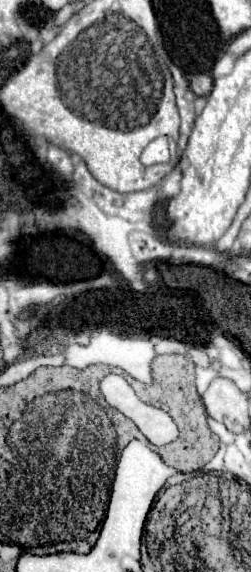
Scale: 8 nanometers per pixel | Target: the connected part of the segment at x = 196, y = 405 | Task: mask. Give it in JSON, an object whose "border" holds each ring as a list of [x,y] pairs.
{"border":[[[159,355],[153,363],[153,375],[155,375],[155,381],[151,385],[143,385],[143,383],[133,381],[133,379],[129,379],[129,383],[133,385],[135,393],[145,403],[167,411],[179,427],[179,437],[165,447],[155,447],[155,453],[167,465],[171,465],[173,469],[177,469],[181,473],[199,471],[217,453],[219,437],[213,435],[213,431],[207,425],[205,405],[203,405],[201,397],[197,395],[195,381],[193,381],[193,365],[181,355]]]}

